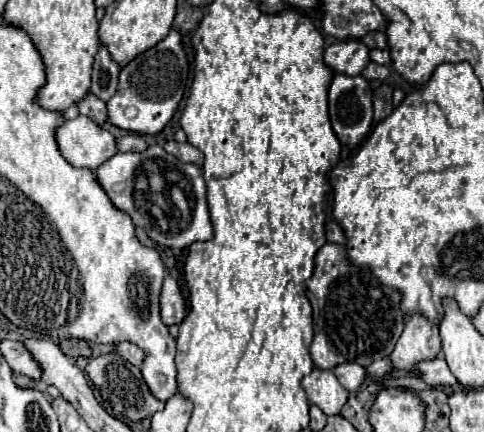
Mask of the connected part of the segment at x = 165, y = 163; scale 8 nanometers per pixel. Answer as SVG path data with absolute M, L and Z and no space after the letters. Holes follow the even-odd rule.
M148 145L146 151L116 153L94 171L98 183L112 205L130 215L150 239L170 249L184 249L194 241L212 239L212 223L206 203L206 183L202 169L178 161L160 145ZM120 183L124 185L120 191Z

